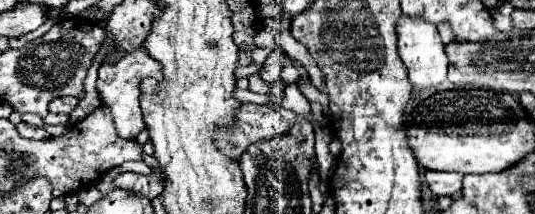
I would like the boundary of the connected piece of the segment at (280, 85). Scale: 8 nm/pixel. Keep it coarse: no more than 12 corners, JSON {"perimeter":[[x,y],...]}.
{"perimeter":[[279,78],[269,84],[267,104],[281,108],[285,82]]}

